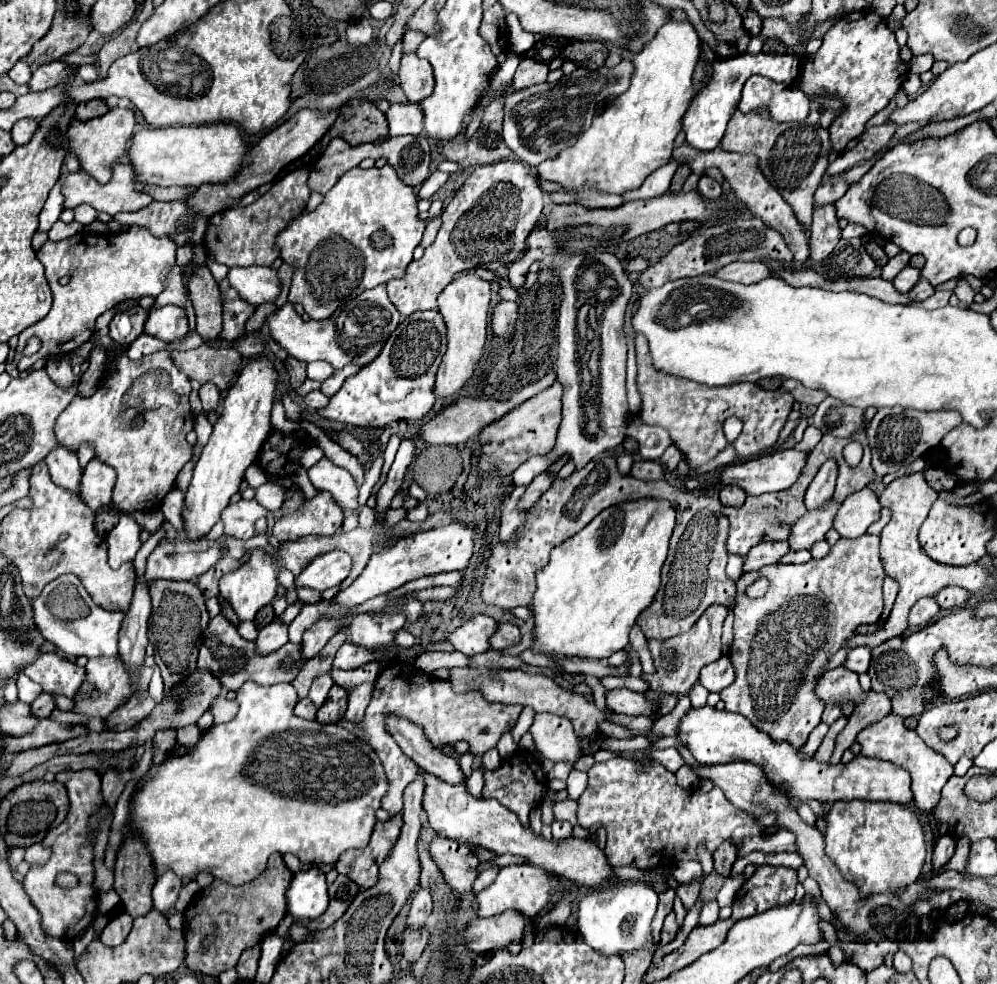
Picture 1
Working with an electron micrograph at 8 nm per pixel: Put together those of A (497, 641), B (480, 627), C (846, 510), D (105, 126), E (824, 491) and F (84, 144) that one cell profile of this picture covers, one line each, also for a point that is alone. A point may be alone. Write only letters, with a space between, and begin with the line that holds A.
A
B
C
D F
E

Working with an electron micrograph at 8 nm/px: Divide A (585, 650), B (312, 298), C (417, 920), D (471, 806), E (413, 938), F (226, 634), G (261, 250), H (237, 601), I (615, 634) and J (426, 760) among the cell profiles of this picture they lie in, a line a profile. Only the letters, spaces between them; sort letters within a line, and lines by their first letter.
A I
B
C
D
E
F
G
H
J

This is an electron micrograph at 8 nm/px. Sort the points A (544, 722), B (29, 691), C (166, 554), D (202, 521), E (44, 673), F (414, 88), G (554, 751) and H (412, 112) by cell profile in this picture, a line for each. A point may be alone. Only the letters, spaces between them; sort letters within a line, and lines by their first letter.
A G
B
C
D
E
F
H

